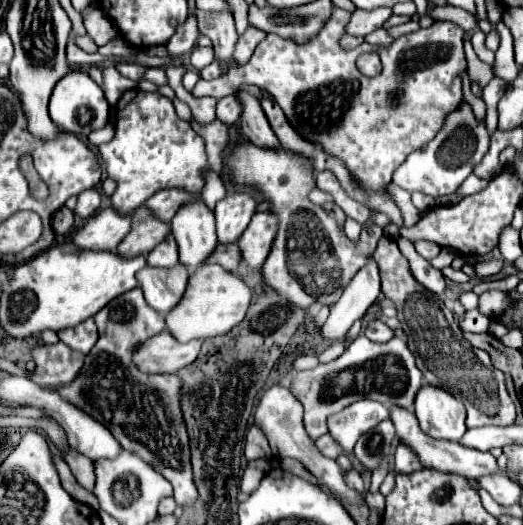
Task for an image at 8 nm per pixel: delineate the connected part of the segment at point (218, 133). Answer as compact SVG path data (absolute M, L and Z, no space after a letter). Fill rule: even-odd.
M216 119L210 125L200 125L200 123L194 121L192 127L206 143L210 167L218 175L224 175L224 155L226 155L226 149L228 149L228 125L224 125L222 121Z

